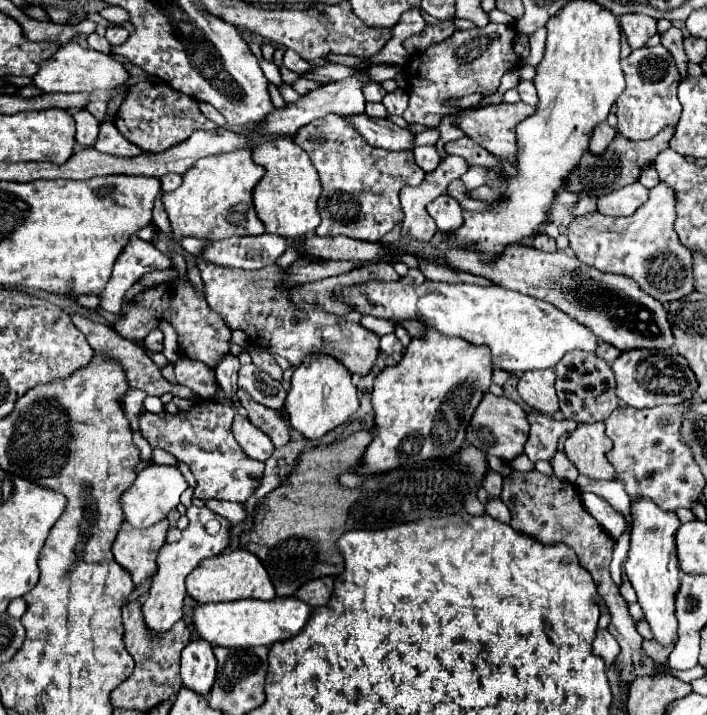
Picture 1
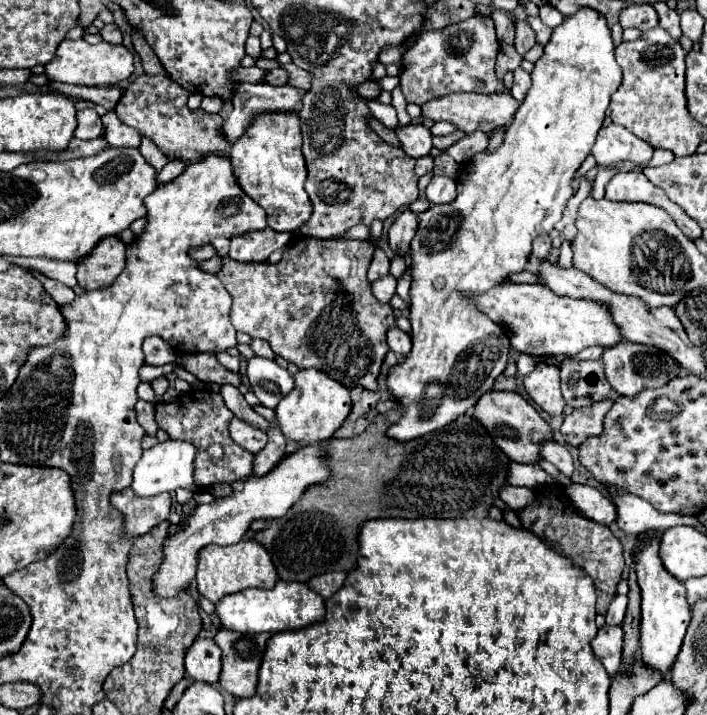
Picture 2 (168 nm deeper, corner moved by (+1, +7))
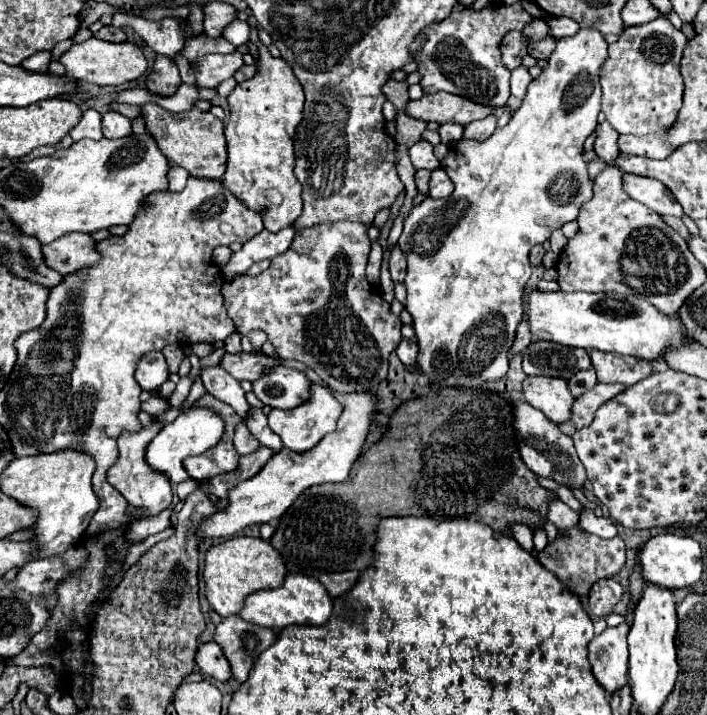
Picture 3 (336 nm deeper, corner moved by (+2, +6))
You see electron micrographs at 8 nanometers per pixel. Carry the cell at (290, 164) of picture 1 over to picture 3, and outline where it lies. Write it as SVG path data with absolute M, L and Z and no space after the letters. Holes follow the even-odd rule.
M259 47L255 67L257 73L237 83L227 97L229 121L225 125L225 137L229 161L221 183L245 207L261 215L265 229L279 231L293 225L303 211L301 185L293 173L295 151L291 135L295 135L301 121L305 93L285 59L271 57L267 47Z

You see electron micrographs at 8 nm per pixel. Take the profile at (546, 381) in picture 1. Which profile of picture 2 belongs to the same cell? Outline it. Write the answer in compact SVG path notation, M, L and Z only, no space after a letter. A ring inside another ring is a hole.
M540 362L536 368L524 378L526 394L552 416L564 412L564 400L560 394L560 374L558 366L552 362Z

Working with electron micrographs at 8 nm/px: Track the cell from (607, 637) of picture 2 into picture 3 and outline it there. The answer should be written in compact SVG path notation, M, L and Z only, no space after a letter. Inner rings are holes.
M629 625L607 627L589 643L589 663L593 677L611 697L627 685L627 637Z

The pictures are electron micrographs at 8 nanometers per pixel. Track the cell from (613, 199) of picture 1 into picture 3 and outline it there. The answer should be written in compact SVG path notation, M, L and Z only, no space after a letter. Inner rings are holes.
M623 175L623 183L625 183L625 191L639 203L647 205L649 209L653 209L659 215L675 215L681 217L683 209L677 203L677 199L673 197L673 193L657 179L651 177L639 177L639 175Z

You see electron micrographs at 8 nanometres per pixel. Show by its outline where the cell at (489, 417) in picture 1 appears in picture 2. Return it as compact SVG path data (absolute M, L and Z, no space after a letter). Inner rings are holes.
M490 390L486 392L478 404L474 406L474 420L482 424L486 432L490 432L494 444L502 448L502 452L520 464L536 464L540 460L538 444L546 438L552 438L552 430L548 422L536 412L536 408L520 394L506 390Z

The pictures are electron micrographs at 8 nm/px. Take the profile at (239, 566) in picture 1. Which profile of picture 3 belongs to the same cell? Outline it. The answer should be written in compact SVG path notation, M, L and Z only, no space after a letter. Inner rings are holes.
M231 537L223 543L211 545L205 555L205 595L211 607L221 615L229 617L243 609L245 597L261 589L277 589L285 579L285 563L277 549L261 537Z

